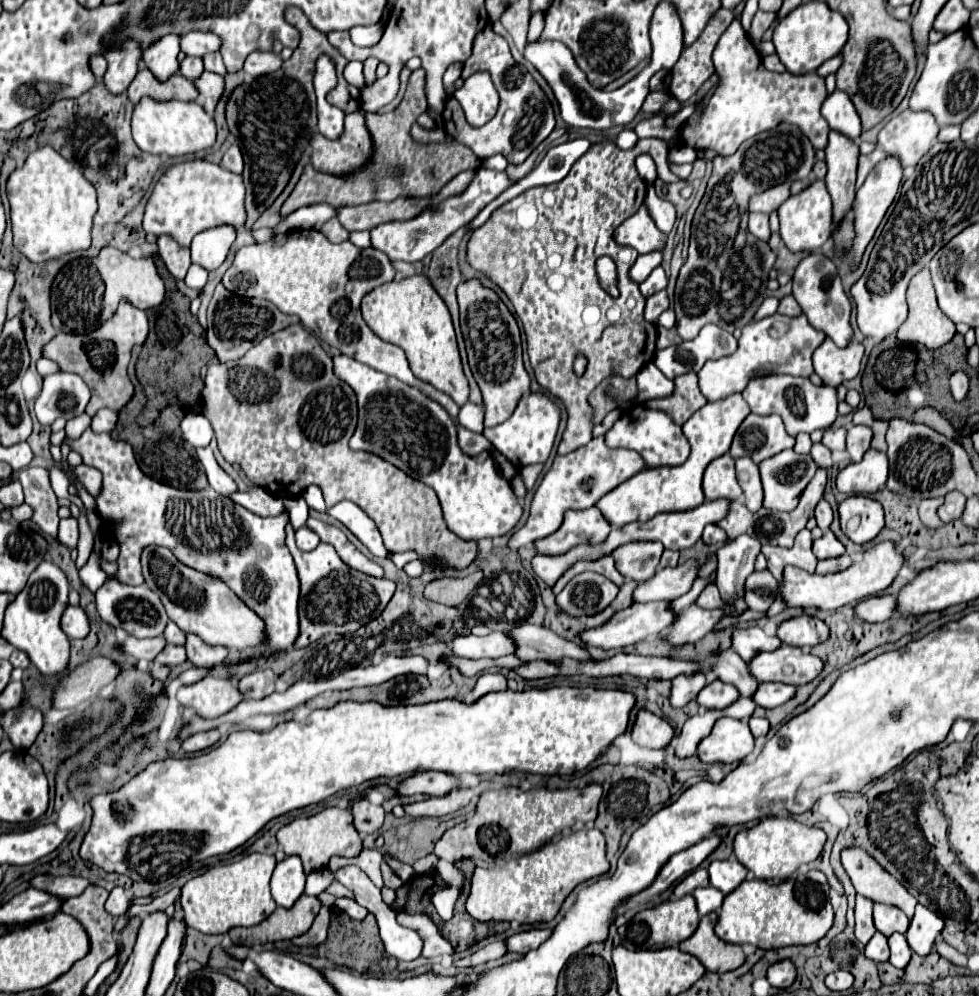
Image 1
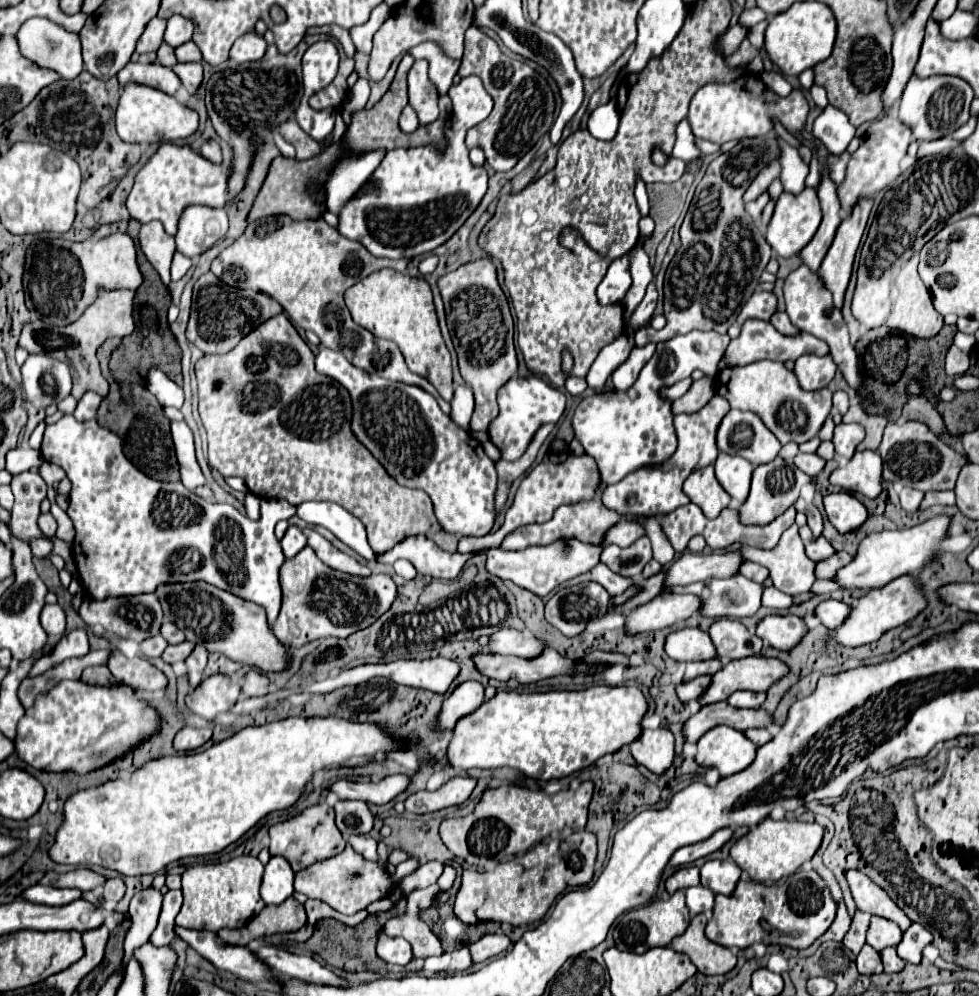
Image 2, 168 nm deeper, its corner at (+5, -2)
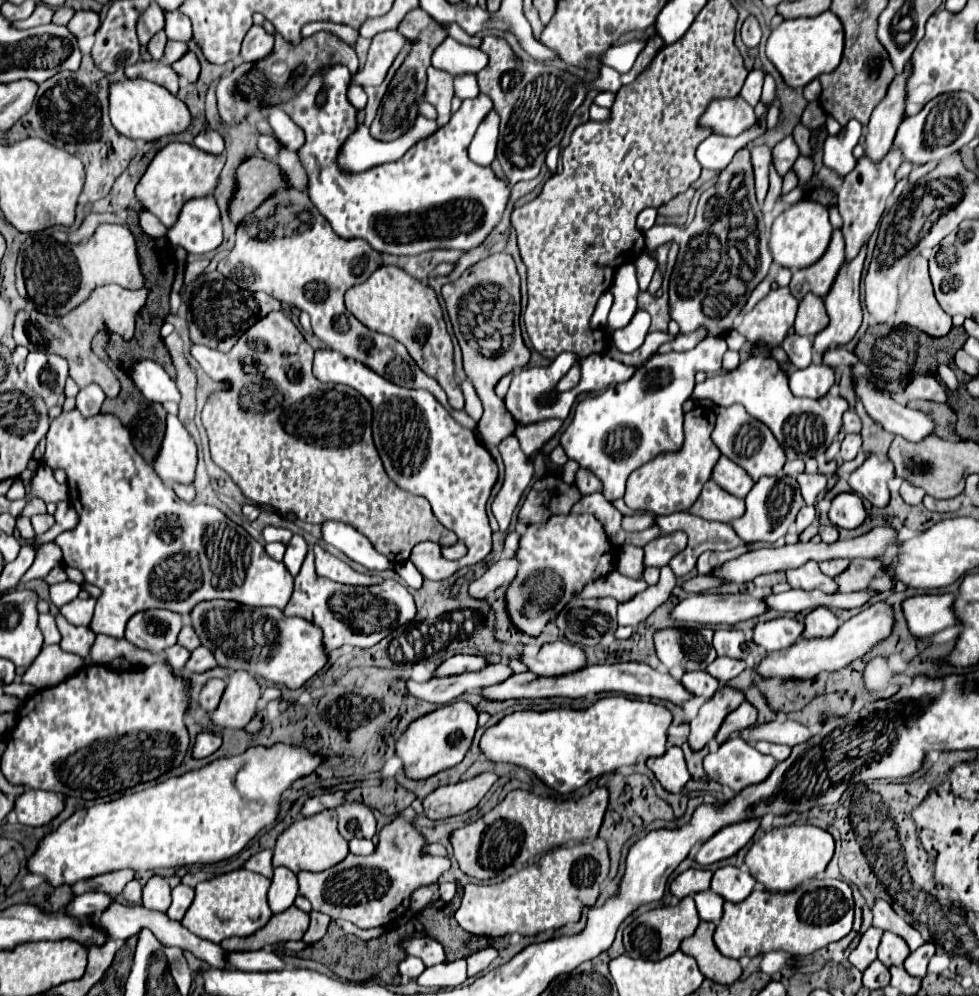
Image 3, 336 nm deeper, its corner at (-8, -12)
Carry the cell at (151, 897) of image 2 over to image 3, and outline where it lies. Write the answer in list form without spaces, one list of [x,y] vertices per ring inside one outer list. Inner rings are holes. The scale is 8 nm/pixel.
[[[151,877],[143,887],[143,907],[167,913],[171,907],[171,887],[163,877]]]

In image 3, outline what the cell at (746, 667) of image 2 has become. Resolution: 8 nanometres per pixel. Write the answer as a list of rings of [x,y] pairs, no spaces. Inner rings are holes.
[[[723,685],[715,697],[711,697],[701,709],[699,715],[691,721],[691,733],[689,733],[689,745],[691,749],[703,749],[711,737],[717,735],[723,719],[727,713],[737,709],[745,701],[745,693],[741,689]]]

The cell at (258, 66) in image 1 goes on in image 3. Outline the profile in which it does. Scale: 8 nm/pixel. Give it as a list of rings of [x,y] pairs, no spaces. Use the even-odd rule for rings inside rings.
[[[259,25],[251,27],[241,45],[241,59],[247,63],[255,63],[265,59],[273,51],[273,37]]]

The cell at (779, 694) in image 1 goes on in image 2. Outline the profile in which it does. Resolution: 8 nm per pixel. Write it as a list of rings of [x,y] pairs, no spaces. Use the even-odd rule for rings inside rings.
[[[738,691],[738,693],[732,693],[726,703],[732,705],[732,707],[760,707],[762,701],[764,701],[764,693],[750,693],[750,691]]]

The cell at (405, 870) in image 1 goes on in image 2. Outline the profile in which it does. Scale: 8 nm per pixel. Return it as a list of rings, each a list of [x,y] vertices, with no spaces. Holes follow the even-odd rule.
[[[350,835],[348,837],[348,845],[356,853],[360,853],[362,857],[372,859],[372,861],[378,861],[378,857],[376,857],[376,839],[372,839],[368,835]]]

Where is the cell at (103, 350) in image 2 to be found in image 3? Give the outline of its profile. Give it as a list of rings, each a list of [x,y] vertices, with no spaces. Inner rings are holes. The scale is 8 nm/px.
[[[107,333],[95,337],[93,351],[95,351],[95,353],[113,369],[113,373],[117,375],[117,379],[121,381],[121,393],[119,393],[117,399],[111,399],[111,401],[103,403],[103,413],[111,413],[111,415],[117,415],[117,417],[119,417],[119,421],[129,429],[131,439],[133,439],[133,445],[135,445],[135,449],[139,451],[139,455],[141,455],[149,465],[153,465],[153,463],[155,463],[155,457],[157,457],[157,453],[159,453],[159,449],[161,449],[163,437],[165,437],[165,419],[167,419],[167,413],[165,413],[163,405],[149,403],[149,401],[143,397],[143,393],[133,385],[133,381],[127,377],[127,373],[121,371],[121,369],[109,359],[109,355],[107,355],[107,351],[105,351],[107,343],[109,343],[109,335],[107,335]]]

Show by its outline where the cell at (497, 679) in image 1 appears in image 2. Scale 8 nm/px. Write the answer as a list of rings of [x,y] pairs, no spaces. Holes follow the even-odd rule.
[[[466,681],[458,685],[448,697],[446,703],[442,703],[442,709],[436,717],[436,729],[446,731],[454,729],[456,721],[462,719],[468,713],[474,713],[484,701],[484,687],[476,681]]]

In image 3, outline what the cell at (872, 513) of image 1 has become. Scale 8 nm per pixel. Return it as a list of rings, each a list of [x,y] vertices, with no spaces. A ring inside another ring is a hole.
[[[839,493],[829,509],[831,523],[841,529],[855,529],[863,525],[865,517],[867,511],[863,507],[863,501],[855,493]]]

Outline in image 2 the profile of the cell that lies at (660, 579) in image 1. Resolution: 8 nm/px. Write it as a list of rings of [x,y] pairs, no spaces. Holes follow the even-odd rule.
[[[720,551],[720,553],[684,553],[678,561],[674,561],[666,575],[666,585],[690,585],[696,581],[708,583],[710,577],[732,577],[740,571],[744,563],[742,553],[734,551]]]

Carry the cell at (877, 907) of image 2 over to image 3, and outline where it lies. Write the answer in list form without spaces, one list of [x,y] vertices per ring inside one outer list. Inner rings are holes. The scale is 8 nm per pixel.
[[[875,899],[875,905],[873,905],[873,927],[879,927],[883,931],[891,931],[891,933],[903,937],[907,941],[907,945],[911,947],[911,951],[915,951],[917,947],[923,945],[921,933],[917,929],[913,929],[909,923],[905,923],[893,911],[893,907],[883,899]]]

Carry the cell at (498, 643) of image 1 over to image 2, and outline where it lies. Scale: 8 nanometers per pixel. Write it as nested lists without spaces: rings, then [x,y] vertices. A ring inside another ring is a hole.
[[[500,627],[488,643],[488,651],[492,653],[500,653],[500,655],[514,655],[514,657],[522,657],[522,659],[530,659],[530,657],[538,657],[538,653],[542,653],[544,645],[540,639],[516,631],[516,629],[508,629],[508,627]]]

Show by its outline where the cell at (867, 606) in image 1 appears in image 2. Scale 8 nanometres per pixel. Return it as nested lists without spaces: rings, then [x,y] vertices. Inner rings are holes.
[[[822,601],[816,605],[816,611],[814,615],[820,619],[820,623],[826,627],[826,629],[836,629],[838,625],[842,625],[842,621],[848,617],[850,613],[850,605],[842,603],[842,601]]]

